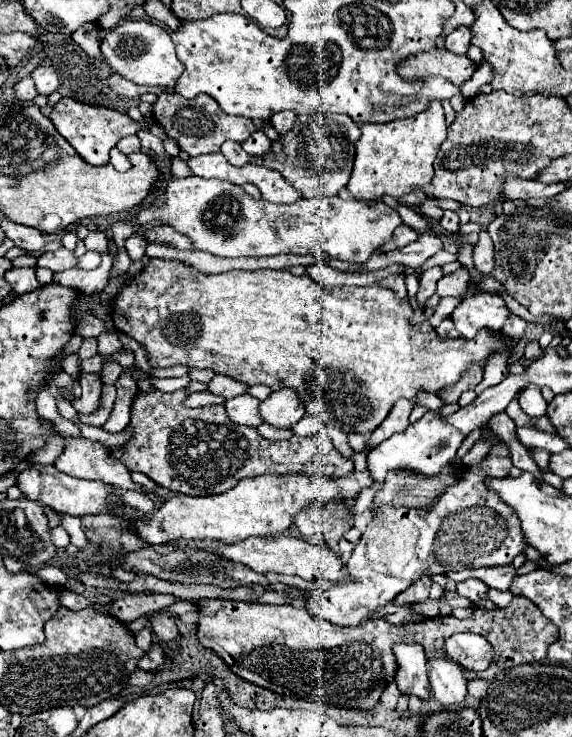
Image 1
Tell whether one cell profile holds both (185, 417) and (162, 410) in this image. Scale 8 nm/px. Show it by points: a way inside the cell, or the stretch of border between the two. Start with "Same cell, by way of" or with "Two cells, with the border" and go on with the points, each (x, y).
Same cell, by way of (172, 422)

